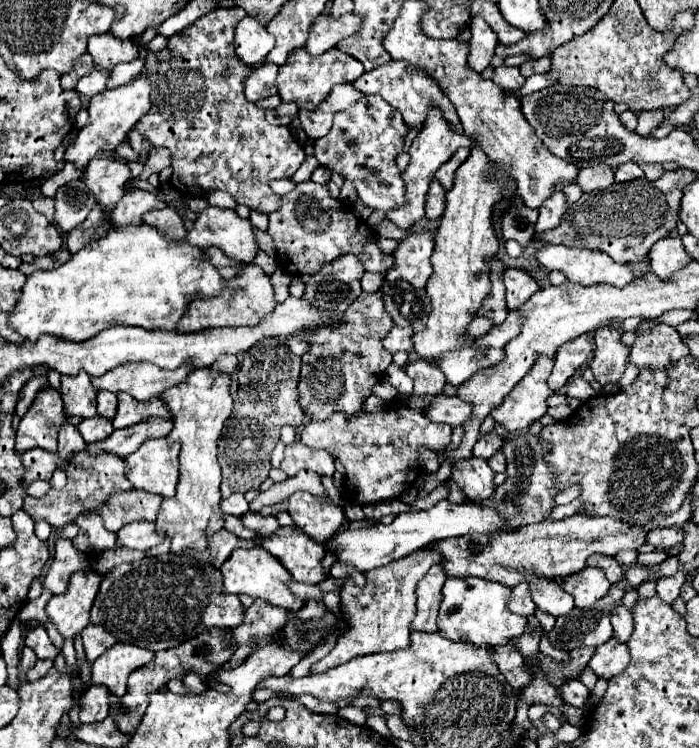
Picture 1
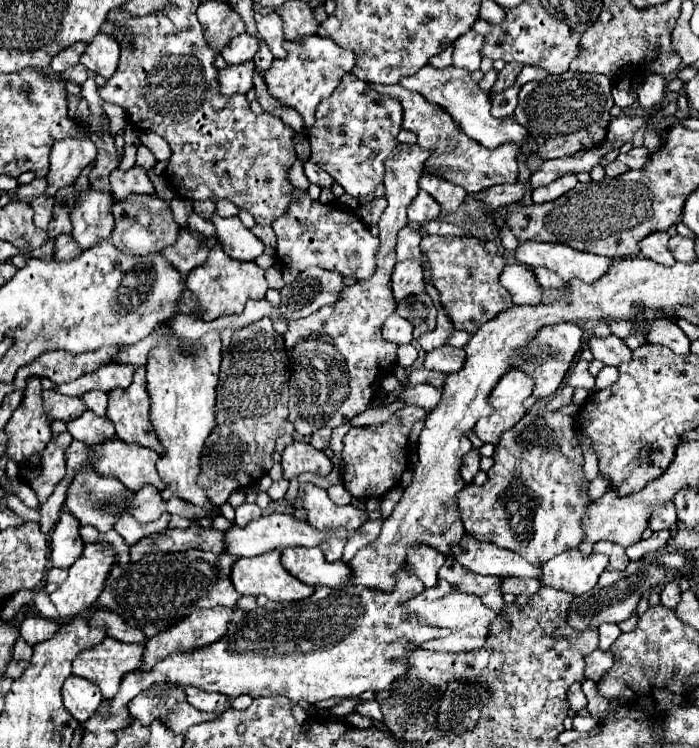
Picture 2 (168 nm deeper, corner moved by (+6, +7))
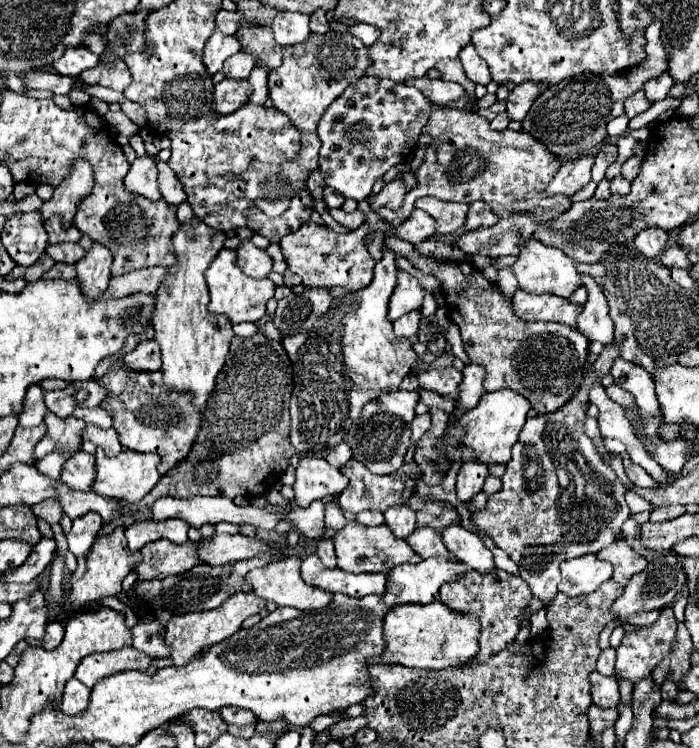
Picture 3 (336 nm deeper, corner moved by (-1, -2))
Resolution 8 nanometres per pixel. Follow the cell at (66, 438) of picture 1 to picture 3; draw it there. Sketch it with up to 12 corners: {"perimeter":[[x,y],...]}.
{"perimeter":[[46,499],[32,507],[36,517],[50,525],[62,519],[58,499]]}

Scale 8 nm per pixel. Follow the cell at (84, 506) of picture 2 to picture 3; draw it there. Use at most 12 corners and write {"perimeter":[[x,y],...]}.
{"perimeter":[[78,451],[60,481],[74,491],[90,491],[96,459]]}

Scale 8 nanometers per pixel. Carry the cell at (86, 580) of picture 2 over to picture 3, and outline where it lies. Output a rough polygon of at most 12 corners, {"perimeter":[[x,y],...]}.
{"perimeter":[[124,527],[98,535],[68,595],[72,611],[122,591],[140,563]]}

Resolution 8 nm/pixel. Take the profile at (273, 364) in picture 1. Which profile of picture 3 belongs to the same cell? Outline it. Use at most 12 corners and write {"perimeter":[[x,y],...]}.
{"perimeter":[[232,339],[186,461],[138,503],[258,497],[284,475],[292,364]]}

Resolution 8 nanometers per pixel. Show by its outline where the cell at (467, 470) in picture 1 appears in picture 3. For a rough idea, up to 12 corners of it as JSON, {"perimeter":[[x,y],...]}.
{"perimeter":[[462,463],[458,499],[470,501],[482,489],[488,467]]}

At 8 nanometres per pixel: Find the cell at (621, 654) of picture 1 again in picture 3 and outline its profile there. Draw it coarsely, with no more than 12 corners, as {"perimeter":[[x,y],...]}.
{"perimeter":[[590,673],[592,701],[616,707],[620,701],[616,677]]}

